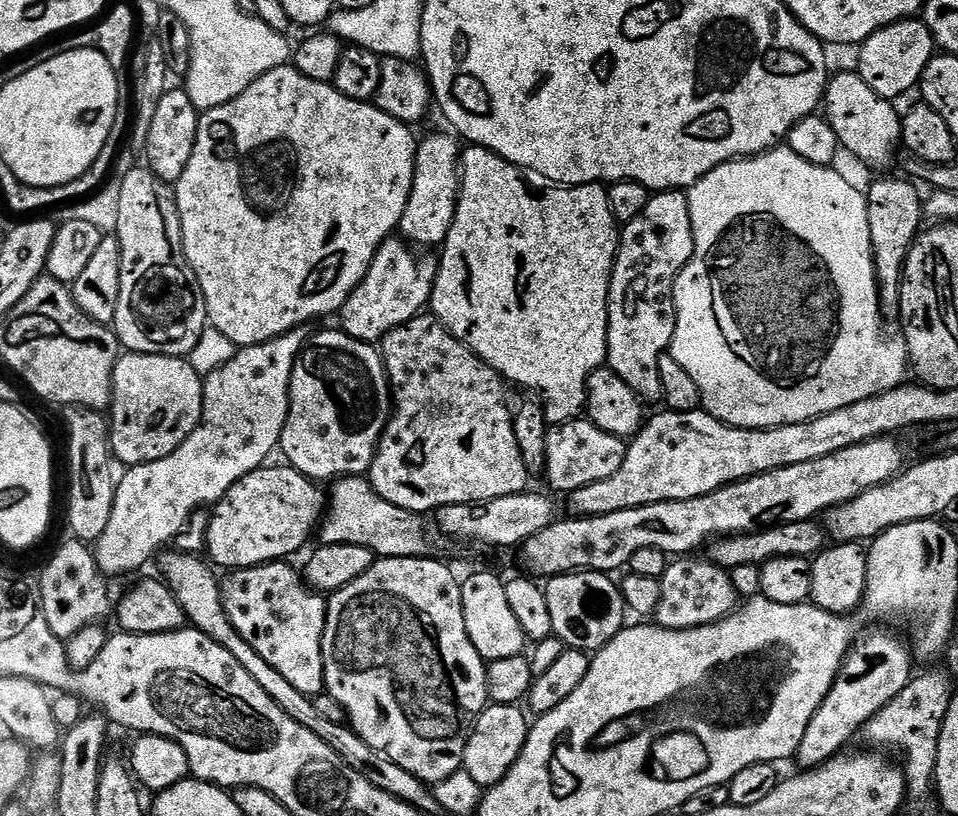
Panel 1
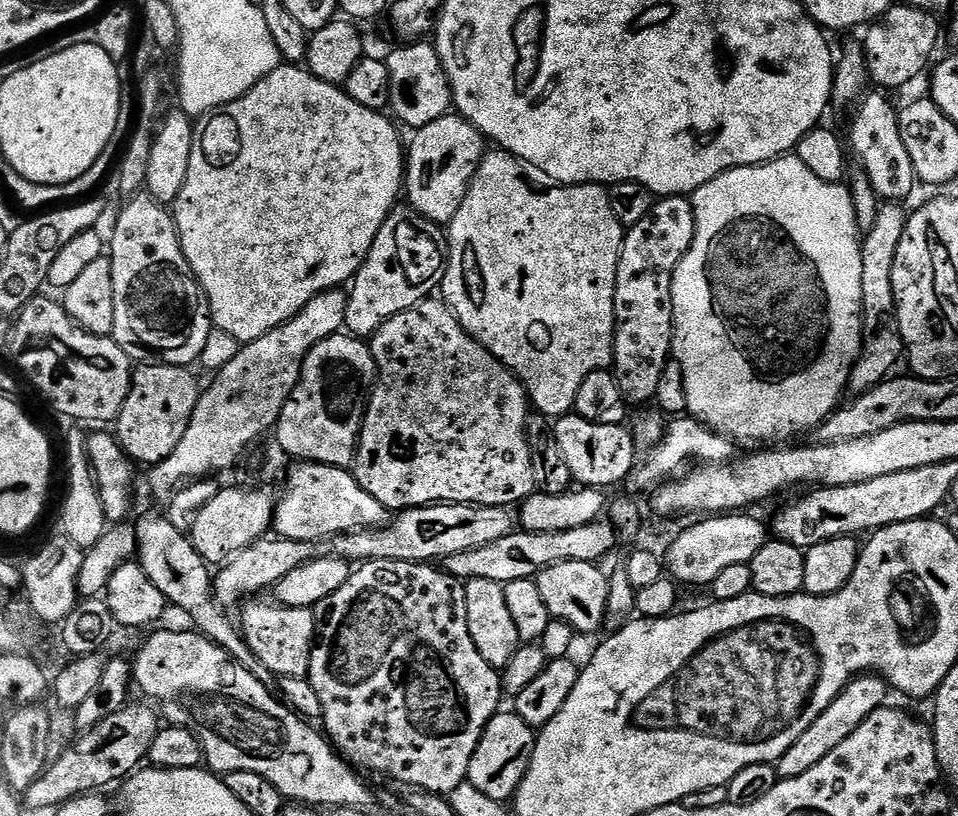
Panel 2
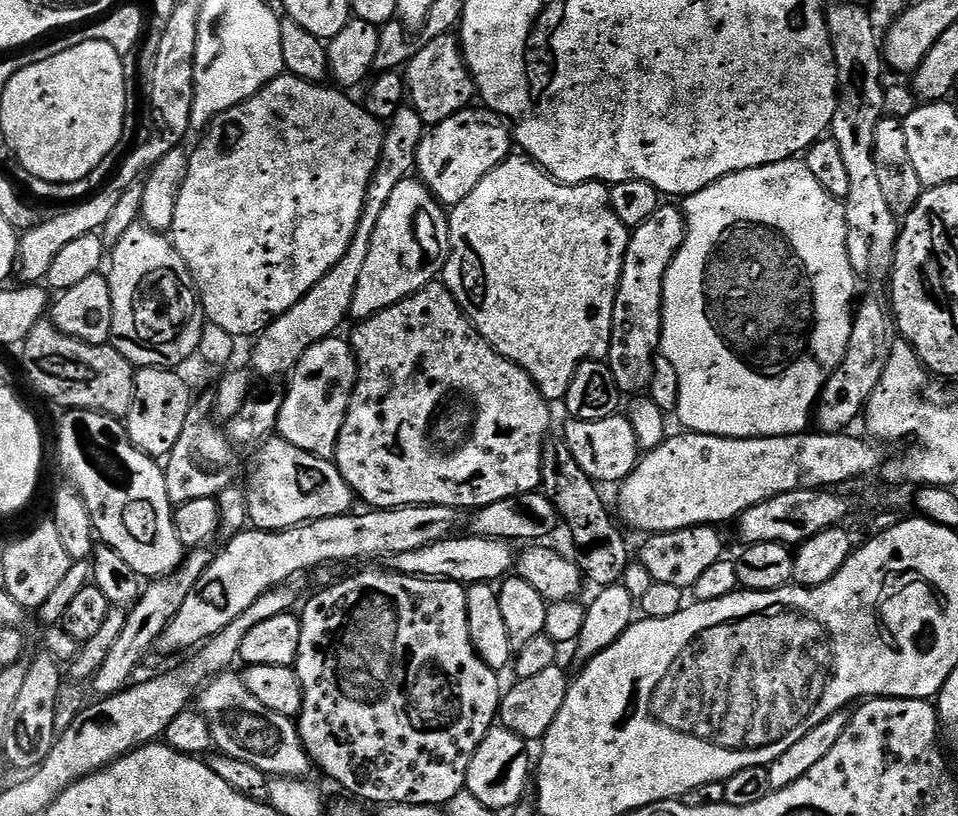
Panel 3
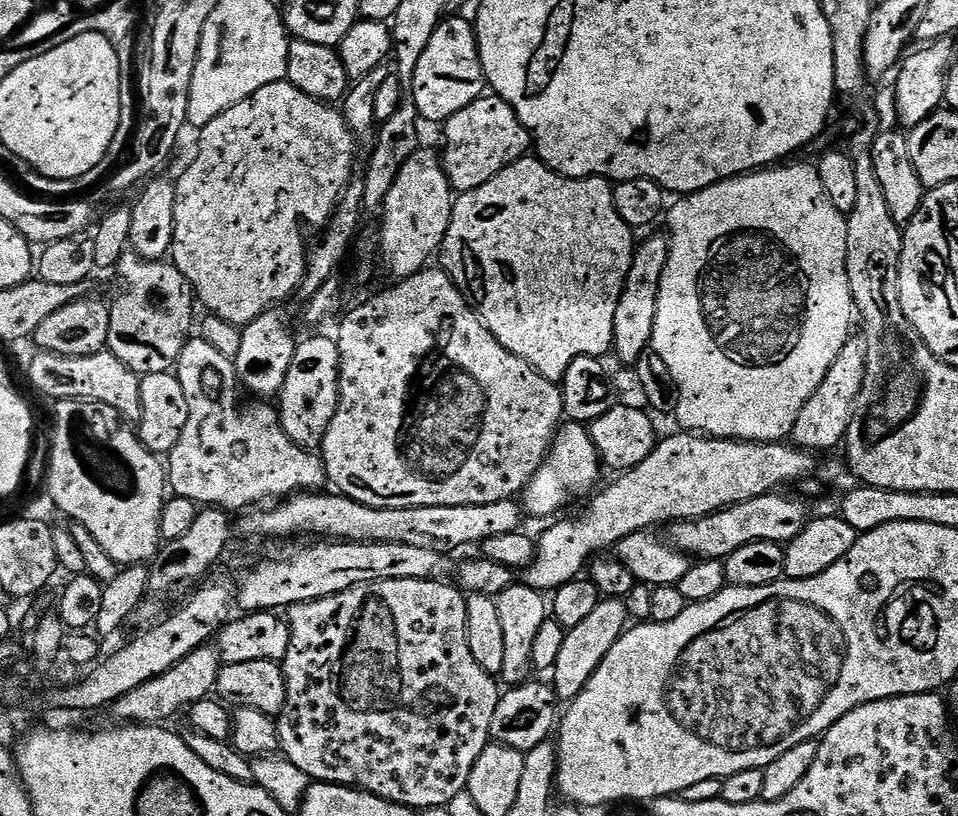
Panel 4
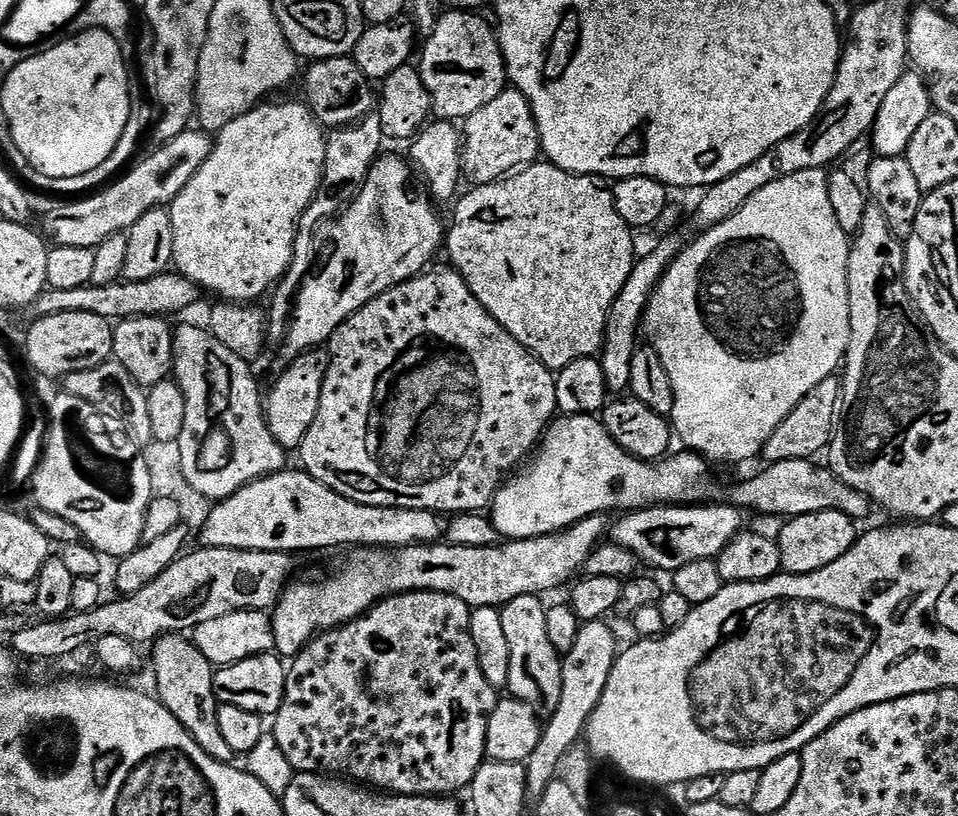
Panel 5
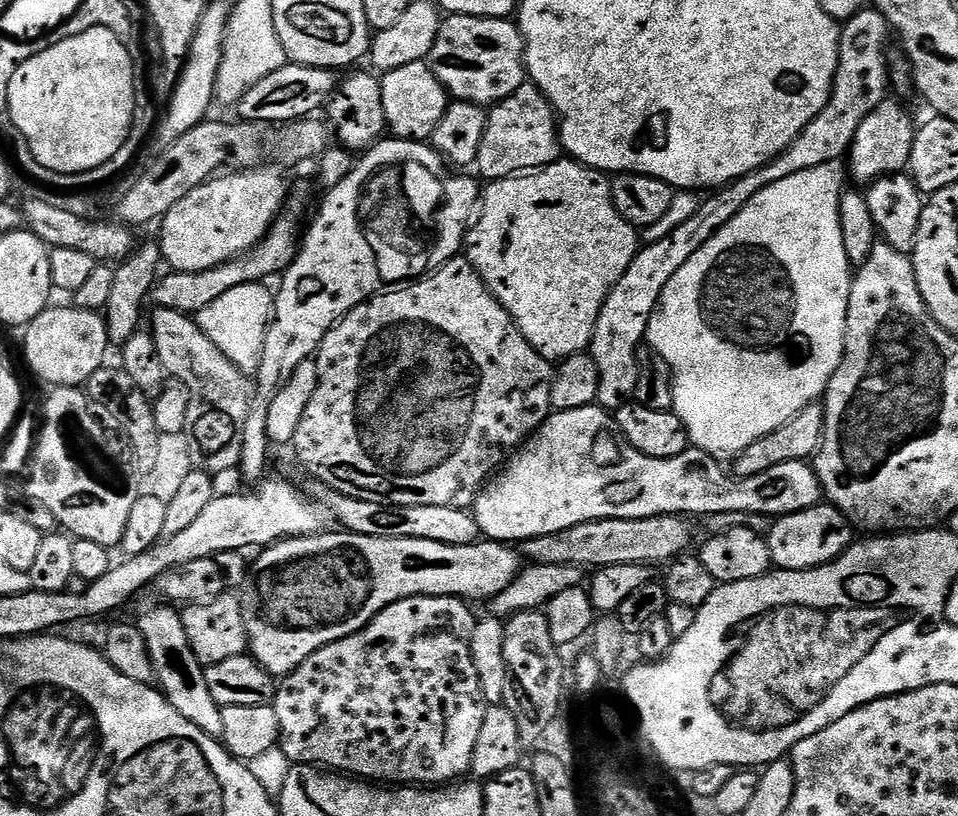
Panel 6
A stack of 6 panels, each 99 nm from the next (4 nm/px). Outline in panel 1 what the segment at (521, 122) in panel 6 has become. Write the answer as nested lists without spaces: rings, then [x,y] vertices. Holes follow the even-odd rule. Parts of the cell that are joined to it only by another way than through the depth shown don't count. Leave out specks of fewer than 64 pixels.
[[[436,132],[425,140],[423,137],[417,143],[414,182],[398,229],[399,235],[407,243],[413,246],[421,244],[424,247],[421,249],[424,250],[439,249],[446,242],[450,226],[454,222],[456,201],[460,195],[461,177],[458,173],[461,171],[462,148],[455,135],[444,132]]]

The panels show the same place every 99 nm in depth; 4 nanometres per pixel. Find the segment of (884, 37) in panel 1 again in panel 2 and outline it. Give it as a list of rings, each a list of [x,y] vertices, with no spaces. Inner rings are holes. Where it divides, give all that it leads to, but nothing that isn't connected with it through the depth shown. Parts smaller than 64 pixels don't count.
[[[893,6],[875,21],[867,29],[868,37],[863,37],[862,40],[871,83],[881,84],[884,88],[904,88],[911,80],[916,80],[923,74],[924,67],[926,72],[928,59],[940,36],[936,20],[937,17],[930,12],[907,6]]]

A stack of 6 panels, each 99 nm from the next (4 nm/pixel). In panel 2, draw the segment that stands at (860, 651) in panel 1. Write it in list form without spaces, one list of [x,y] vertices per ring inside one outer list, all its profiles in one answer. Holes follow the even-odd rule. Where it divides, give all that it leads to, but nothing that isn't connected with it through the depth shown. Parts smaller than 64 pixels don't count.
[[[865,674],[851,680],[838,694],[838,698],[834,698],[834,702],[830,702],[830,706],[822,710],[810,730],[806,730],[806,734],[802,734],[802,738],[798,738],[798,742],[794,742],[794,746],[790,746],[786,754],[782,754],[778,762],[779,775],[785,780],[798,778],[806,774],[810,766],[818,766],[818,762],[822,762],[822,758],[826,758],[826,754],[830,754],[834,746],[846,742],[846,738],[850,738],[850,734],[854,734],[854,730],[858,730],[858,726],[862,726],[862,722],[866,722],[866,718],[870,718],[874,710],[885,707],[887,700],[884,699],[887,698],[888,692],[890,693],[890,685],[883,676]]]

